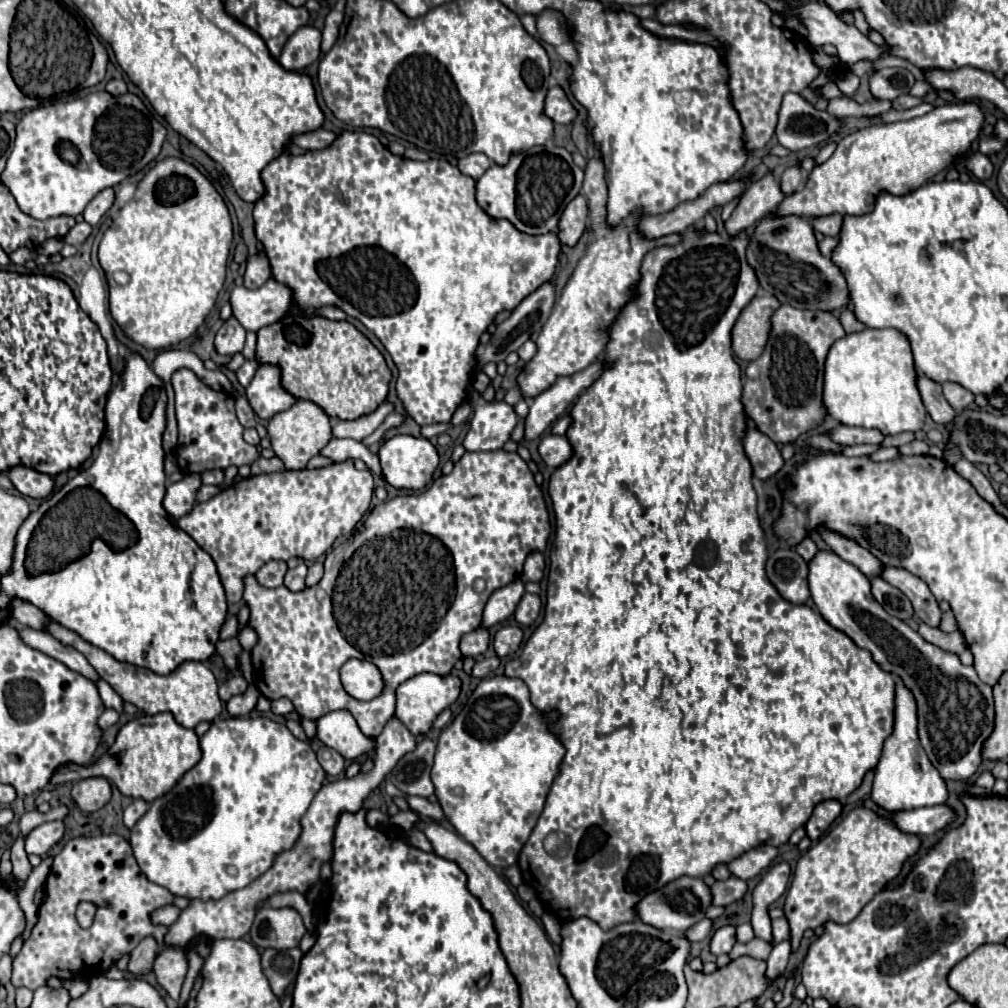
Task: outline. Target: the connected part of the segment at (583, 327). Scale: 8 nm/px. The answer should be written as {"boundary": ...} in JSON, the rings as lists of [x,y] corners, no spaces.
{"boundary":[[[594,158],[586,166],[584,178],[584,194],[588,198],[590,208],[590,224],[594,230],[594,240],[586,248],[584,258],[578,262],[574,274],[566,282],[554,312],[550,314],[548,322],[544,324],[536,346],[538,352],[532,360],[526,362],[524,370],[518,374],[516,382],[520,388],[522,398],[532,400],[544,390],[548,390],[558,378],[572,376],[584,368],[588,368],[606,346],[606,328],[614,322],[618,310],[630,300],[634,284],[638,282],[640,262],[648,250],[660,244],[674,244],[678,242],[678,234],[660,238],[660,240],[642,240],[634,228],[638,224],[636,216],[626,218],[620,226],[608,228],[604,222],[606,214],[606,180],[604,180],[604,166],[600,158]]]}

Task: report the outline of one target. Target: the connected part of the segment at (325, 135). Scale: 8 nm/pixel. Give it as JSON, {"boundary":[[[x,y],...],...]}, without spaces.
{"boundary":[[[320,128],[320,130],[316,130],[316,132],[296,136],[292,142],[298,144],[300,148],[304,148],[304,150],[324,150],[324,148],[328,148],[336,138],[338,138],[336,132],[330,132],[330,130]]]}

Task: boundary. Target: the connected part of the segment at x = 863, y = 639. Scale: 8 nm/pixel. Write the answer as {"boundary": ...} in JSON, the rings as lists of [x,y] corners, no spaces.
{"boundary":[[[816,552],[808,562],[808,584],[822,618],[848,634],[860,648],[870,650],[884,670],[898,674],[914,692],[922,748],[946,782],[964,782],[964,790],[970,792],[972,784],[968,784],[968,780],[982,762],[982,742],[994,728],[992,688],[978,678],[972,666],[962,666],[958,656],[928,644],[908,624],[886,614],[870,594],[870,580],[866,574],[834,552]]]}

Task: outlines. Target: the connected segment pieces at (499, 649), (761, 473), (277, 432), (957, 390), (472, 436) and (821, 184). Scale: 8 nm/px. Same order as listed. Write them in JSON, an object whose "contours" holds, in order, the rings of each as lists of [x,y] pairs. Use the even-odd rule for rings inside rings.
{"contours":[[[[504,626],[494,636],[494,650],[500,658],[512,656],[522,644],[522,630],[518,626]]],[[[754,428],[746,430],[744,450],[746,450],[746,456],[750,458],[754,476],[758,480],[768,480],[768,478],[776,476],[784,466],[780,448],[760,430],[754,430]]],[[[298,400],[290,410],[278,412],[270,420],[268,436],[272,442],[272,450],[284,462],[286,470],[302,470],[302,468],[306,468],[308,460],[312,456],[316,456],[330,442],[332,432],[330,432],[328,416],[322,412],[322,408],[318,408],[314,402]]],[[[944,382],[942,390],[944,390],[944,398],[948,400],[948,404],[958,412],[966,410],[974,404],[974,394],[970,394],[966,388],[962,388],[954,382]]],[[[486,400],[472,402],[474,418],[470,420],[470,430],[464,438],[464,448],[470,452],[482,450],[500,450],[514,426],[516,426],[516,412],[512,406],[504,402],[490,404]]],[[[972,102],[964,104],[942,104],[936,106],[922,118],[874,124],[842,138],[834,154],[814,166],[804,186],[786,196],[776,208],[776,216],[804,216],[820,218],[830,214],[842,216],[864,216],[874,210],[876,198],[882,192],[894,196],[906,196],[932,180],[938,172],[948,168],[952,160],[966,152],[984,124],[984,114]],[[796,198],[796,200],[792,200]]]]}

